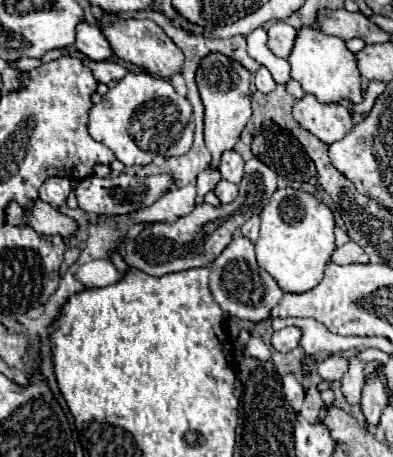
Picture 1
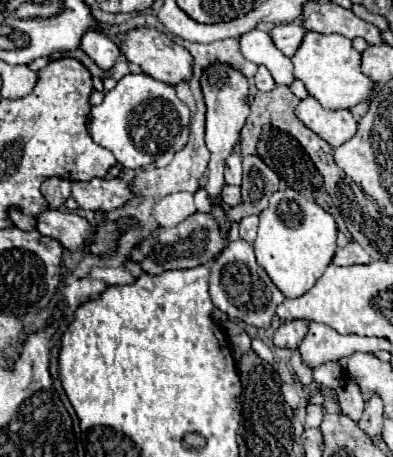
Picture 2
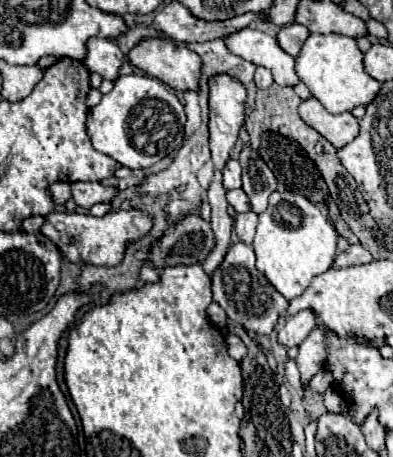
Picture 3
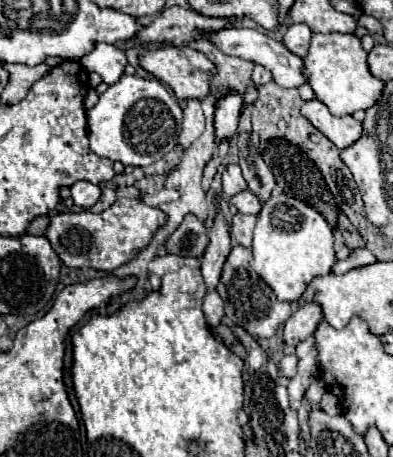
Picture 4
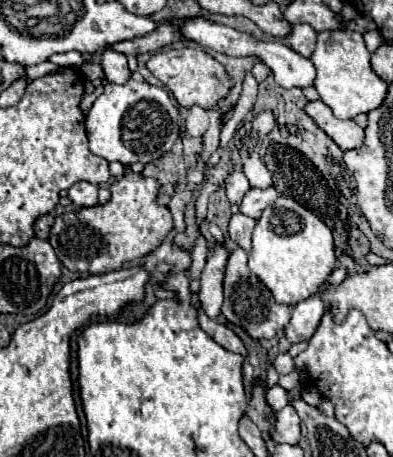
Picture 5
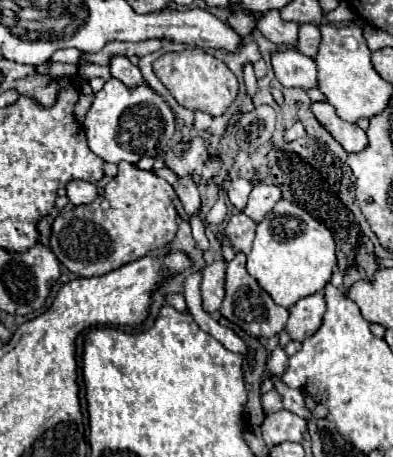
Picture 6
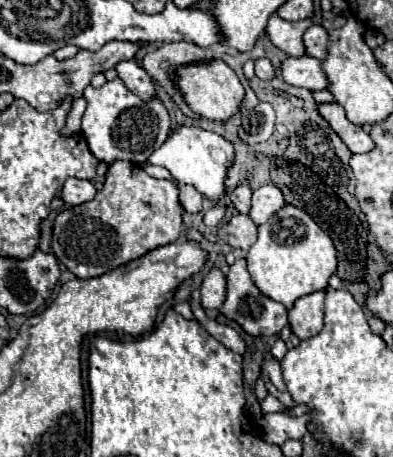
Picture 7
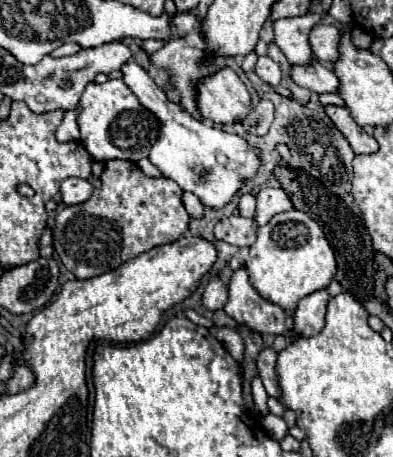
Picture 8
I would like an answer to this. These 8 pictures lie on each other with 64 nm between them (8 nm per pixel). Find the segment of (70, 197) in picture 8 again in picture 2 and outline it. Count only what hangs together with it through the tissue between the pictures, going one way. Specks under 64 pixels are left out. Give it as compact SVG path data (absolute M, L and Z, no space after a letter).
M94 178L90 182L72 182L72 196L84 210L110 212L122 208L132 198L132 184L122 178Z

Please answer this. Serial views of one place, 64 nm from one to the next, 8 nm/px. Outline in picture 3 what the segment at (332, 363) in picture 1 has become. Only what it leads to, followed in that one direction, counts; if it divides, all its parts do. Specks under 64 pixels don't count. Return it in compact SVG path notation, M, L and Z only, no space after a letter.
M322 368L309 383L310 388L314 390L314 392L318 392L318 394L324 394L330 386L332 386L332 372L330 370L326 370L326 368Z

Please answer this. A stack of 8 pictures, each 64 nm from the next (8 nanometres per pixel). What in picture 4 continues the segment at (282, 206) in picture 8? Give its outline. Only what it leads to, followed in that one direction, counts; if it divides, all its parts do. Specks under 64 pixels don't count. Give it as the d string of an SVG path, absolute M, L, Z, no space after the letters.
M248 190L236 194L230 202L232 202L232 204L238 208L238 212L242 212L242 214L256 214L256 216L258 216L258 212L260 212L260 208L262 208L260 198L258 198L256 194L248 192Z

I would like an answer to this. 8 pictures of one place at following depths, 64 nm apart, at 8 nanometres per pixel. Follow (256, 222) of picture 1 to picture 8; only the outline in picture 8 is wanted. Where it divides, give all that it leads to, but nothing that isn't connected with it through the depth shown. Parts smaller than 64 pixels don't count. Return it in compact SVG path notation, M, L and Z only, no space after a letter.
M230 216L220 220L214 226L214 238L224 240L234 246L252 246L256 240L256 224L254 220L242 216Z

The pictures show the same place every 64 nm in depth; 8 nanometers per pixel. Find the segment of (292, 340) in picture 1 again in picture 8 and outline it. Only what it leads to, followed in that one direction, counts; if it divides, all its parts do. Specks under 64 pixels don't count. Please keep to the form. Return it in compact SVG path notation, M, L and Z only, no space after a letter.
M318 290L300 300L298 310L294 312L294 332L298 336L316 336L324 328L324 316L330 294Z

